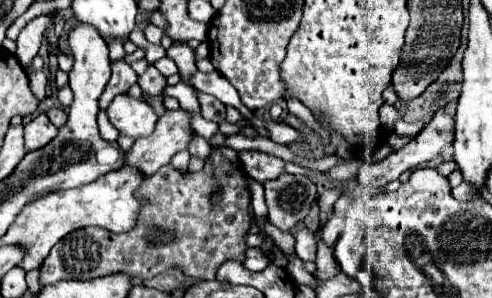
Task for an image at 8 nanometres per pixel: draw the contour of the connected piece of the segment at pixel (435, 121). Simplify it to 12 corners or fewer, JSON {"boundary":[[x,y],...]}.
{"boundary":[[446,107],[414,139],[360,169],[360,185],[384,187],[454,143]]}

